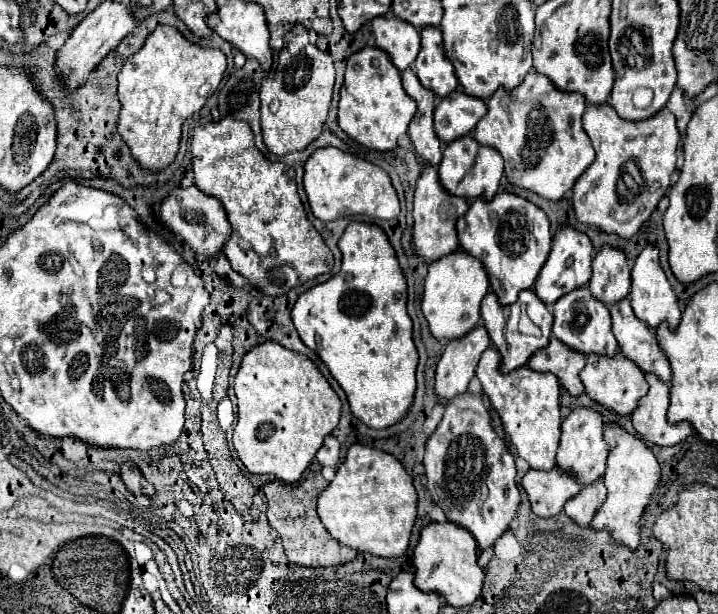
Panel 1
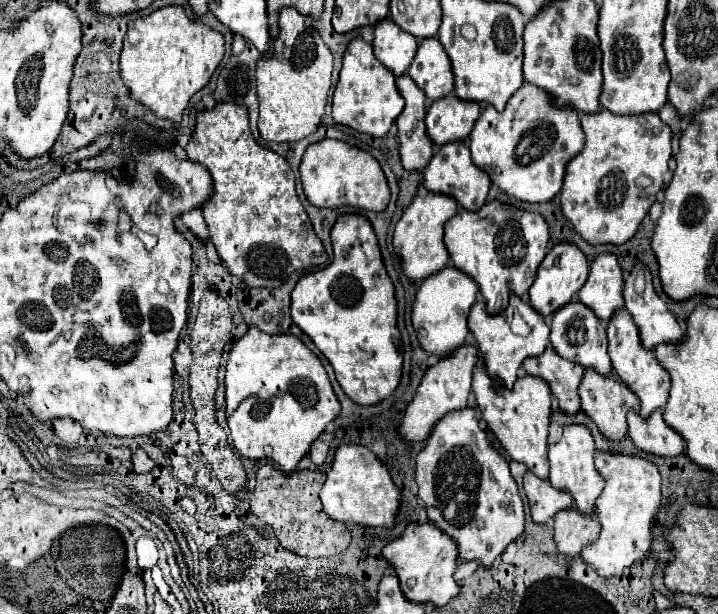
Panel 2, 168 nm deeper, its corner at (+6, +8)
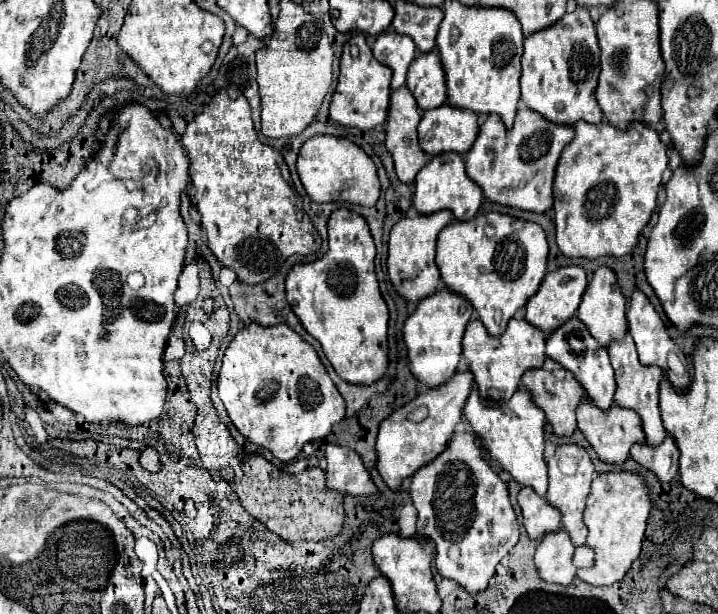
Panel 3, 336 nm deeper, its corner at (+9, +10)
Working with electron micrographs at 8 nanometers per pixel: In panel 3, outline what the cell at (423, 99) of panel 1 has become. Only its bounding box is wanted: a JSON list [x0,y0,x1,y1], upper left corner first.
[386,86,428,182]

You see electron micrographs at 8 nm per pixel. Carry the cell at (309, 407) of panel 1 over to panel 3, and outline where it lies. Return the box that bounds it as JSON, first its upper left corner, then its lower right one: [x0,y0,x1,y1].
[218,322,344,464]

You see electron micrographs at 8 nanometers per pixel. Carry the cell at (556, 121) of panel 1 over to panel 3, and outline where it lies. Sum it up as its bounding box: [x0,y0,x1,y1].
[464,108,574,212]

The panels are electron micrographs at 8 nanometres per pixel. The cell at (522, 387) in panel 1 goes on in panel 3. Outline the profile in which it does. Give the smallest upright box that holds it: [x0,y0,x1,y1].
[464,388,548,496]

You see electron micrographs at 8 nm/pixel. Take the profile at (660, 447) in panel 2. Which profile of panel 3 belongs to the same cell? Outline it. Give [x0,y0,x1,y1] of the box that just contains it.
[630,434,678,482]

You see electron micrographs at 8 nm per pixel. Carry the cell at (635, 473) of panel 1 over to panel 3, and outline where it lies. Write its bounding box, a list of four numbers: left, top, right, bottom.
[578,472,652,586]

